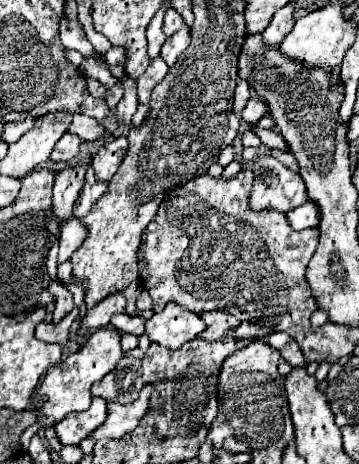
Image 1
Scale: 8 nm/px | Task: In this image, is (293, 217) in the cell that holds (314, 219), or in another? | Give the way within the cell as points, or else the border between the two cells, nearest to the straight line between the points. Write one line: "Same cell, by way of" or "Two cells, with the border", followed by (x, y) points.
Same cell, by way of (303, 222)

